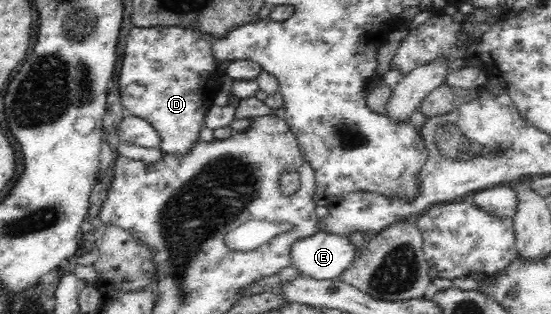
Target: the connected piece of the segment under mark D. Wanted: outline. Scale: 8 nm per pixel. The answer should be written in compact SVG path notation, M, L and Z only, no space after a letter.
M133 26L129 33L118 80L122 105L130 115L145 119L154 126L164 153L184 157L198 145L200 131L205 126L206 112L214 105L214 99L221 91L222 74L212 50L215 38L208 32L180 26Z

